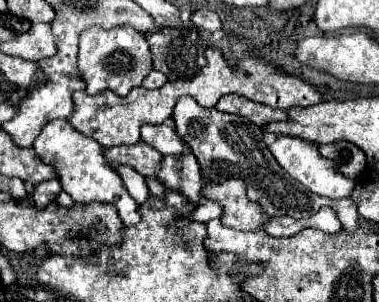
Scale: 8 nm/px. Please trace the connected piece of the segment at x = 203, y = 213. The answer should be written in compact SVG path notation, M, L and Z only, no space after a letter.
M208 198L208 200L204 200L189 217L192 220L196 220L196 222L208 222L208 220L212 220L212 218L220 218L220 214L222 214L222 206L218 206L218 202L212 202L212 200Z

